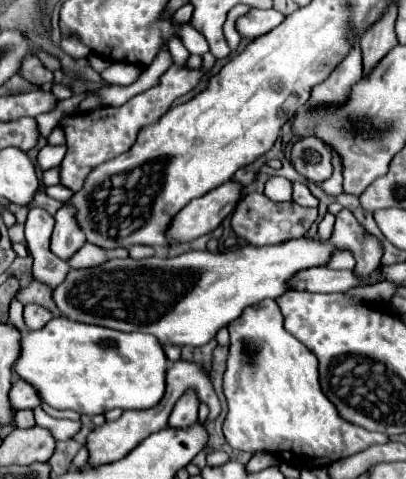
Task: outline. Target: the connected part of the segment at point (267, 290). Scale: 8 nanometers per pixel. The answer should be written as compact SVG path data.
M342 209L336 215L334 231L328 241L322 239L290 239L278 245L270 247L238 247L228 249L224 253L210 253L210 251L188 251L176 257L148 257L148 259L112 259L104 267L92 267L92 269L72 269L66 277L66 281L54 291L54 301L64 317L80 323L92 323L102 325L118 331L140 331L150 333L160 339L162 345L206 345L210 339L216 337L218 329L226 327L230 321L238 319L242 311L250 305L256 305L264 299L278 299L282 293L292 291L290 279L310 267L326 265L334 251L350 251L356 259L356 275L368 275L372 273L382 259L384 247L382 243L364 231L364 227L356 221L356 217Z

